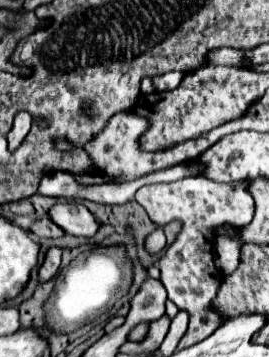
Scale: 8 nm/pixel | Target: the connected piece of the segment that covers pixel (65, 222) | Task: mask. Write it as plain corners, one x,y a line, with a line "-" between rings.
63,202
51,206
49,218
69,236
95,236
99,228
99,222
95,222
91,212
77,202

